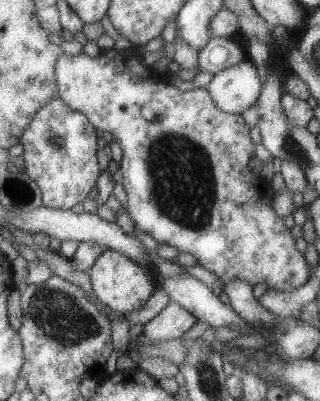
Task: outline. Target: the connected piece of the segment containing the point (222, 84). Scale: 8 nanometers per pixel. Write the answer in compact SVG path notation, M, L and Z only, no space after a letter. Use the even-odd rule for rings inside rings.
M242 60L213 75L207 90L220 111L236 115L257 103L262 86L254 63Z

